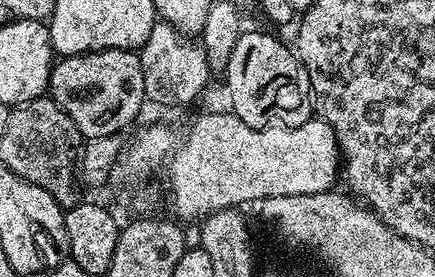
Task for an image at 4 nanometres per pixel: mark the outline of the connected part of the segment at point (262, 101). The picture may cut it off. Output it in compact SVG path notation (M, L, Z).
M240 32L237 47L233 47L233 55L229 55L225 80L227 80L227 97L231 100L230 112L239 117L241 123L254 129L268 129L270 125L297 127L301 123L312 120L313 106L309 75L298 56L288 46L287 49L271 33Z

